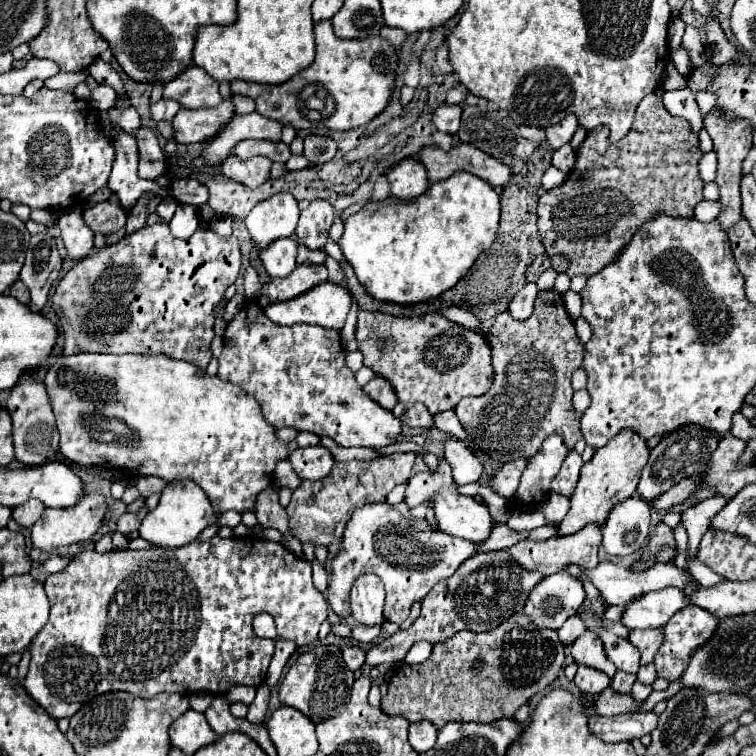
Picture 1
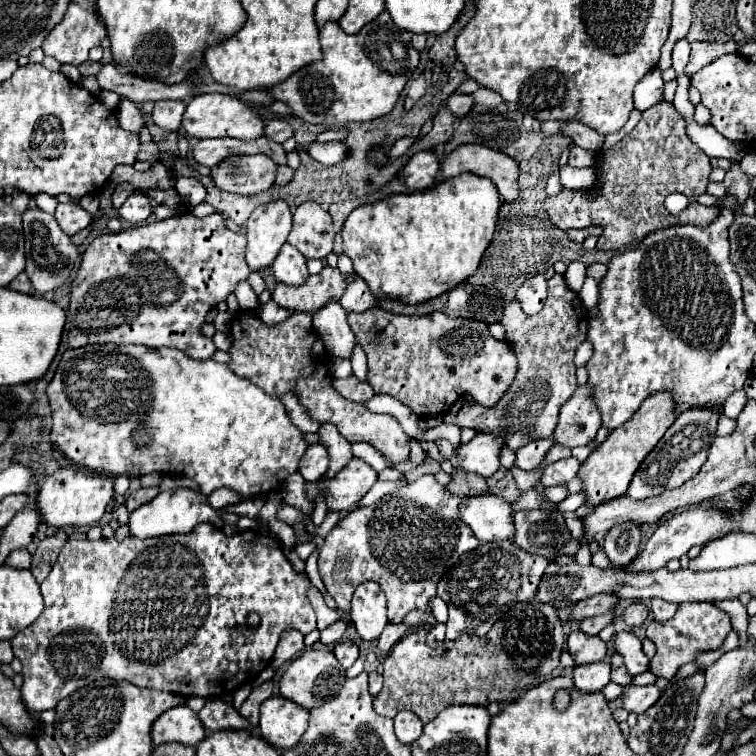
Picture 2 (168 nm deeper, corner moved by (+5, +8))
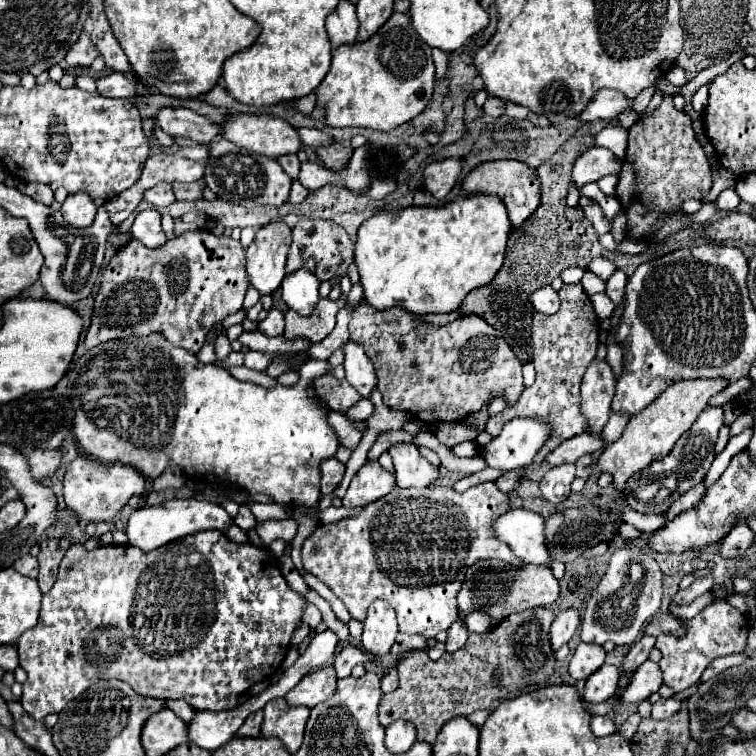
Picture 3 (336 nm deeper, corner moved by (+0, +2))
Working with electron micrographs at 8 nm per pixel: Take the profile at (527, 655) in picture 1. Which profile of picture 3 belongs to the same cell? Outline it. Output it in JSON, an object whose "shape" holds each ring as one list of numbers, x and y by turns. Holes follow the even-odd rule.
{"shape":[[536,607,536,609,526,609,520,613,514,613,514,615,506,617,494,631,472,633,468,637,468,643,462,649,458,649,454,653,444,653,438,661,432,661,428,657,426,649,410,651,404,659,400,659,400,663,396,667,398,677,400,677,400,687,394,693,382,697,380,723,390,725,398,719,410,721,418,729,418,741,434,743,440,727,446,721,450,721,458,715,470,715,478,709,490,711,496,707,496,703,500,703,508,695,516,697,520,693,530,693,534,689,540,689,544,685,544,681,554,675,554,665,556,665,554,649,550,645,550,627,552,627,554,617,556,615,550,607]]}

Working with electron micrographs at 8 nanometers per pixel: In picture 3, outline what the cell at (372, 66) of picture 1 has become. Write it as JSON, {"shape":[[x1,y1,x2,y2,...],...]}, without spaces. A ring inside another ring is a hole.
{"shape":[[392,13,392,17,368,39,358,43,346,43,334,49,332,65,324,81,314,89,316,107,324,109,324,121,330,127,368,127,374,131,392,131,398,125,414,119,430,101,434,85,432,47,426,47,414,29,406,13]]}

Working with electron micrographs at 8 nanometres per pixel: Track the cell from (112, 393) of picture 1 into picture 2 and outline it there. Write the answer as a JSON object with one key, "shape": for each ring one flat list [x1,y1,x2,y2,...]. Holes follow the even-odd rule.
{"shape":[[89,345,89,347,79,347,79,349,67,349,61,357,61,363,57,367,57,373,53,381,47,387,51,411,53,411,53,429,51,429,51,441,67,455,69,461,75,465,95,471,95,473,109,473,109,475,129,475,129,477,141,477,147,473,179,473,195,483,201,485,203,493,211,493,219,487,231,487,239,491,243,497,253,497,263,493,273,493,279,489,279,485,285,483,285,479,293,473,299,471,299,459,303,457,307,449,307,441,303,439,303,433,291,423,285,405,269,397,263,389,253,385,249,379,237,377,227,365,217,363,217,361,193,361,191,357,185,357,179,349,165,347,165,349,149,349,145,345]]}

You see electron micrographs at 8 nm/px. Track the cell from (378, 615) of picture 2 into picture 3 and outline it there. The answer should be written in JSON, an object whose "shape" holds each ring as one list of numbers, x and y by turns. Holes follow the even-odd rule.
{"shape":[[376,599,368,607,368,615,364,619,362,645,372,655,386,655,394,645,398,633,396,613,386,599]]}

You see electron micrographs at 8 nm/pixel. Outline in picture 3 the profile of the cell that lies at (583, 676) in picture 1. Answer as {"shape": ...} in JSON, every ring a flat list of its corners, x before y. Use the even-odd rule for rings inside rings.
{"shape":[[602,665,590,679,586,679,584,687,584,701,586,703,602,703,616,695,620,671,614,665]]}

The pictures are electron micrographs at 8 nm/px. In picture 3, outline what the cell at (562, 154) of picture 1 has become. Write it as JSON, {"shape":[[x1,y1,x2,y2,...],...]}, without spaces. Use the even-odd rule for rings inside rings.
{"shape":[[592,147,584,151,572,163,572,179,578,185,588,181,598,181,608,173,618,175,618,171,620,171,620,163,616,161,616,157,602,147]]}

